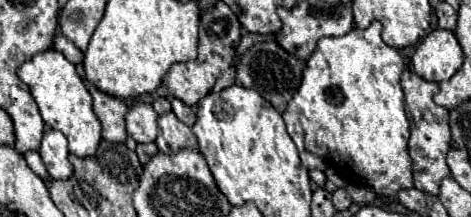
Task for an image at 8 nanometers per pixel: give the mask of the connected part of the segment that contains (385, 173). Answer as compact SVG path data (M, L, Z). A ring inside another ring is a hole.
M372 21L368 29L354 27L342 37L322 37L306 61L302 83L282 117L299 152L310 151L324 157L340 175L360 181L384 201L392 201L400 189L414 187L412 159L408 155L410 123L404 113L404 93L400 87L404 61L394 47L382 41L380 33L382 25Z

